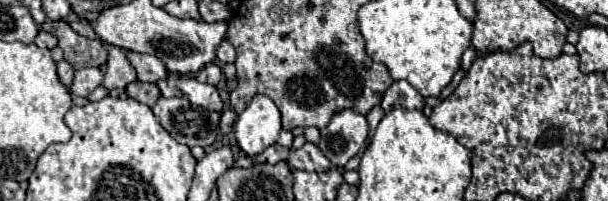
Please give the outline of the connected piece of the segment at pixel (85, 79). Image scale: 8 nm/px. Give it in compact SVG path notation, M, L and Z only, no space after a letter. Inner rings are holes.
M85 67L75 71L75 79L73 79L73 87L71 91L79 97L87 97L97 85L101 85L103 81L103 71L97 67Z

